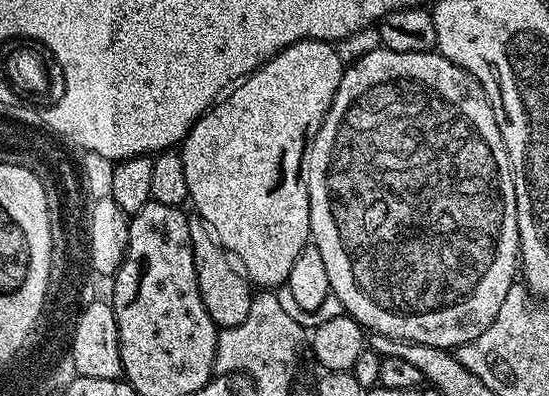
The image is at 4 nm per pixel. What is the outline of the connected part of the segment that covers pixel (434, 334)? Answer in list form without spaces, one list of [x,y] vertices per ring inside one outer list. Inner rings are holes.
[[[380,47],[344,68],[341,87],[323,120],[323,126],[309,146],[305,158],[305,176],[311,212],[311,241],[321,251],[325,272],[329,275],[331,291],[341,299],[343,312],[364,330],[380,333],[395,341],[412,341],[429,347],[454,351],[477,339],[489,323],[493,323],[509,287],[516,284],[519,265],[519,232],[515,206],[515,180],[511,174],[509,155],[501,139],[493,107],[475,76],[457,67],[438,51],[402,53]]]

